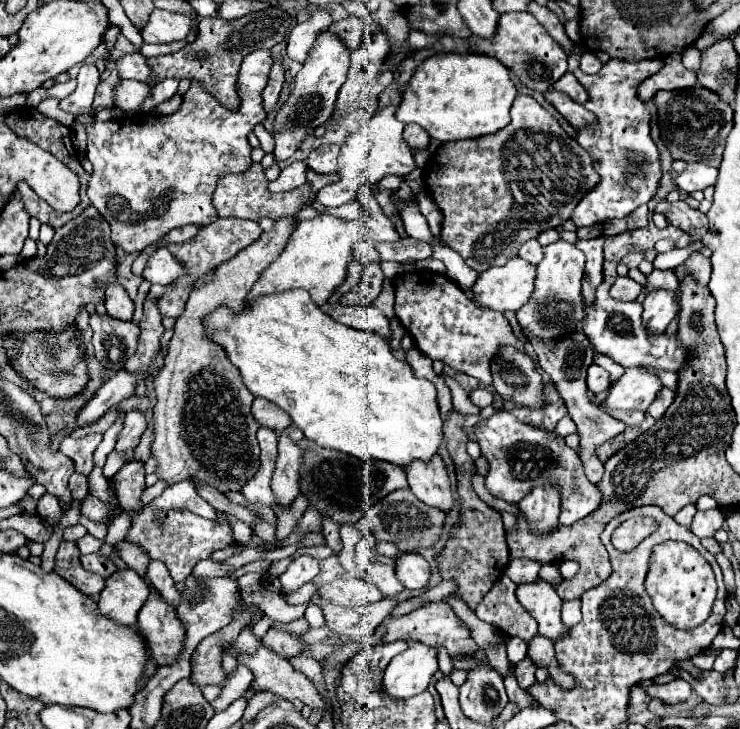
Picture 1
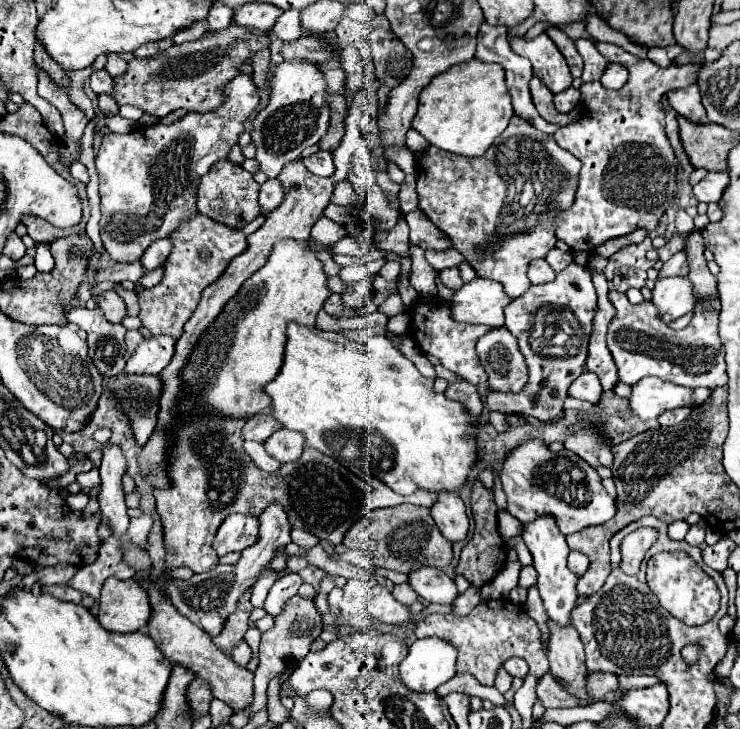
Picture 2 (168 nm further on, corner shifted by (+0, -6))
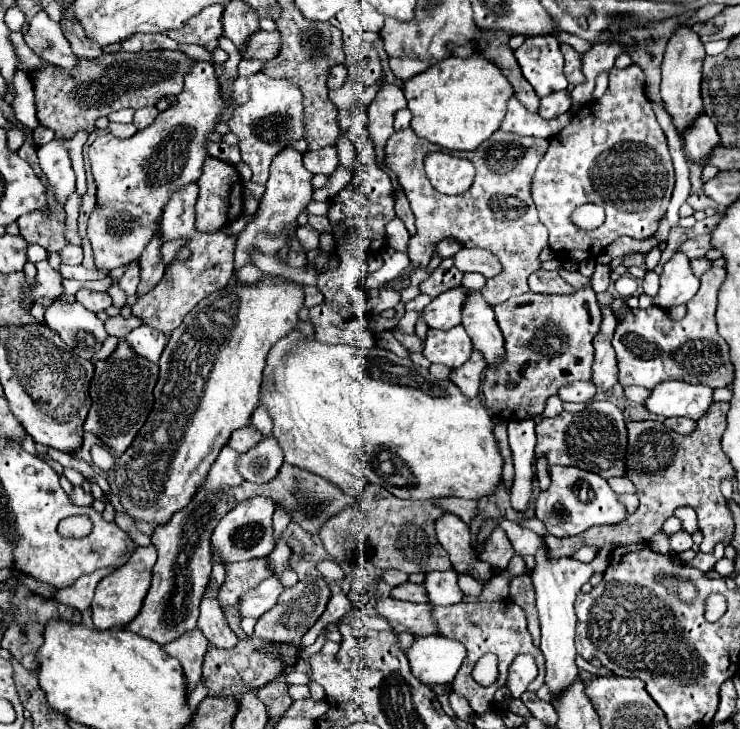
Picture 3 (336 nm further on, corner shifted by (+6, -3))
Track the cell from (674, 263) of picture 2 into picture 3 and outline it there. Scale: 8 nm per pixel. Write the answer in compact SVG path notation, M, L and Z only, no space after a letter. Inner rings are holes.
M708 233L708 235L700 235L700 237L692 237L692 239L688 239L686 243L682 243L680 251L686 251L686 255L688 255L690 259L704 257L704 255L712 249L710 239L712 239L710 233Z

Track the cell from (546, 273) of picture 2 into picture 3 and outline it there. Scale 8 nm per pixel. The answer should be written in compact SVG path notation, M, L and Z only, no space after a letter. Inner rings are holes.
M544 269L534 271L528 279L528 285L532 293L542 293L542 295L572 295L576 291L556 271L544 271Z

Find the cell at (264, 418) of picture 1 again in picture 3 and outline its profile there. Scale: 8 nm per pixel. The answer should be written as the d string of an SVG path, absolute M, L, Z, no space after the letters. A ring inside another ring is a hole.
M246 425L246 427L242 427L242 429L238 429L238 431L234 431L234 433L230 435L228 447L232 447L232 449L238 451L238 453L246 453L246 451L250 451L258 441L262 441L262 433L256 431L252 425Z

